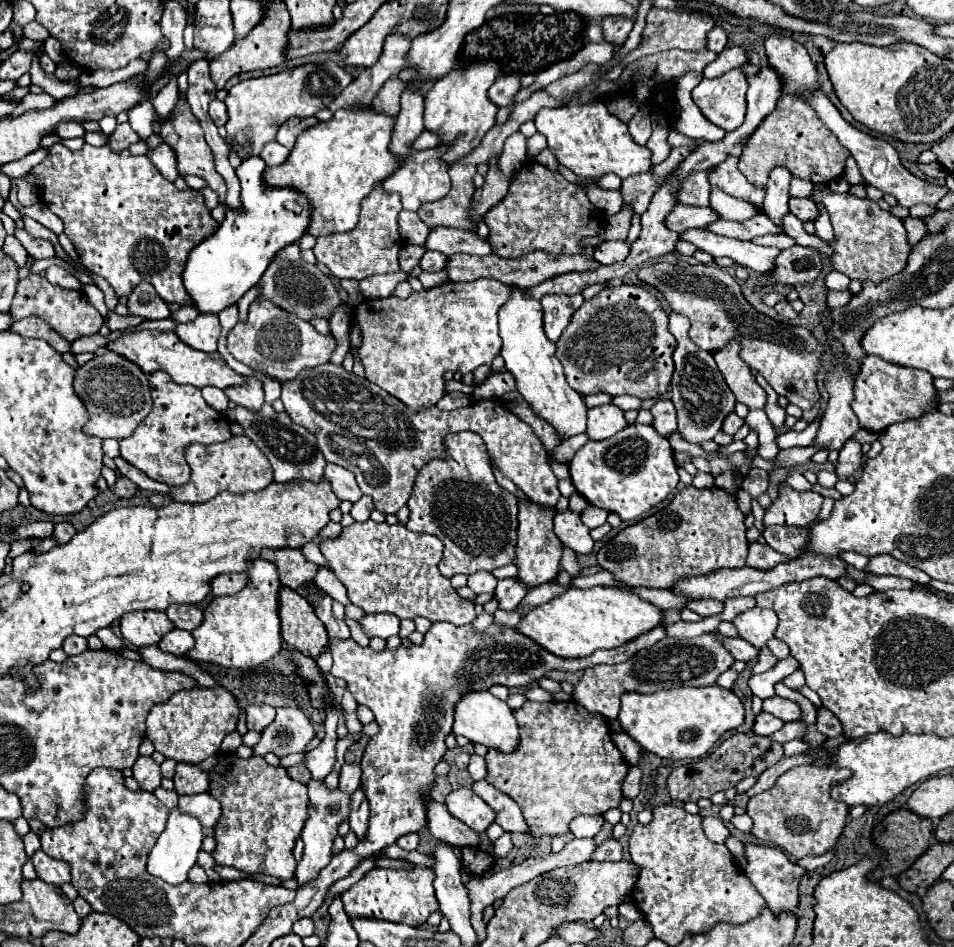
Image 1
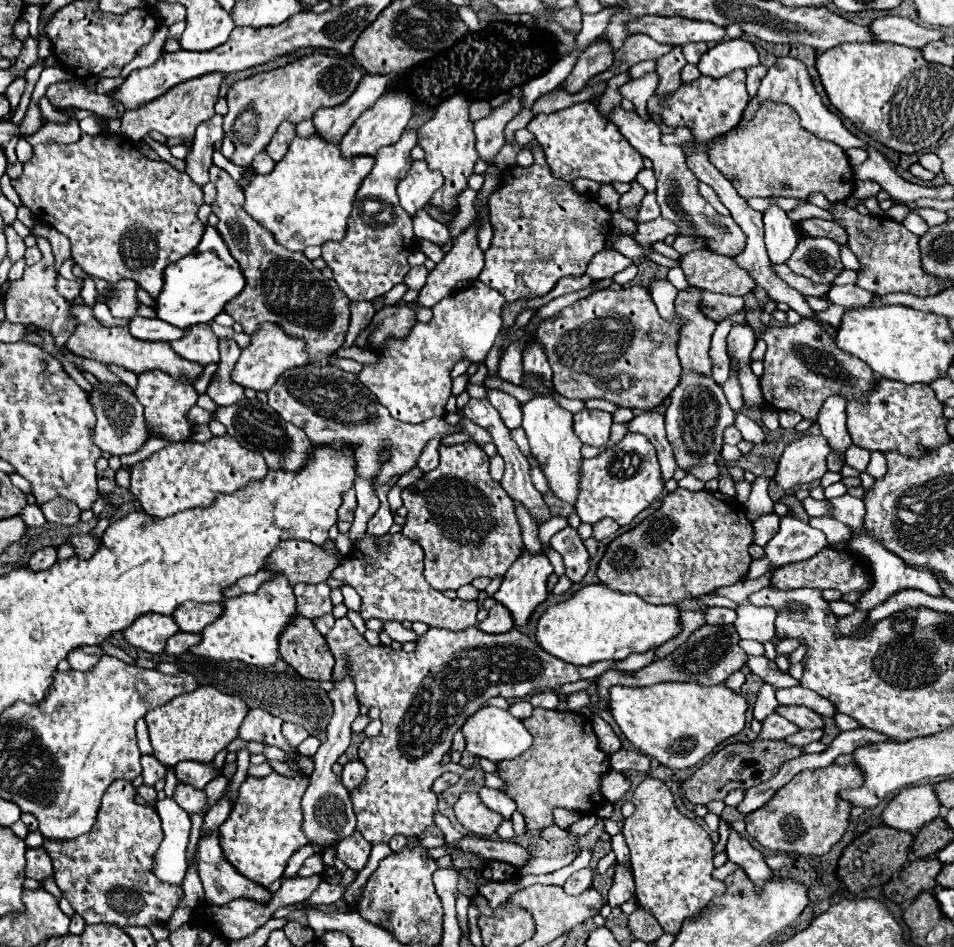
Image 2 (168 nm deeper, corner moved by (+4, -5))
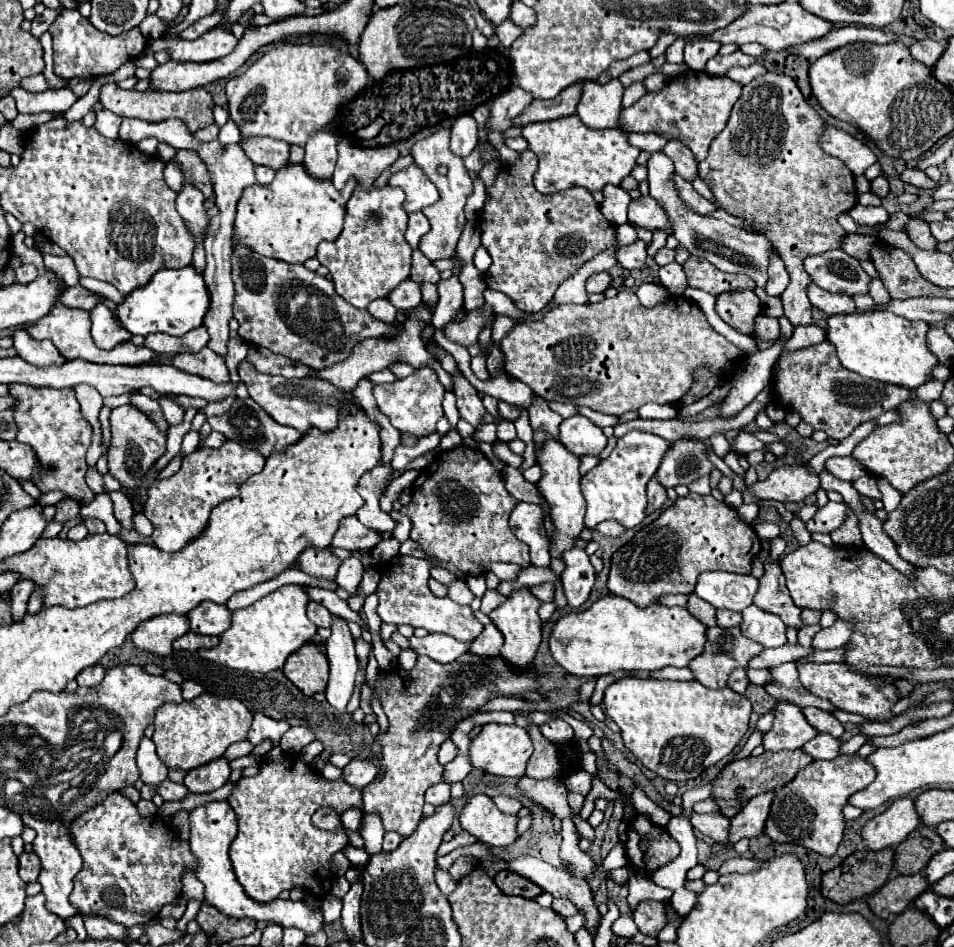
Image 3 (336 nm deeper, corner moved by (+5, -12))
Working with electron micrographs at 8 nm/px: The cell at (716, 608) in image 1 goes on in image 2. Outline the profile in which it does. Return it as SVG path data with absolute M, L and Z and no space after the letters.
M710 607L706 609L706 623L716 625L716 623L734 623L736 621L736 611L728 607Z

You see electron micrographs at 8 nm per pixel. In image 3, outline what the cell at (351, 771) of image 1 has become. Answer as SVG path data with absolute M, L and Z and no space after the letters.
M351 760L343 768L343 780L355 788L367 786L377 776L377 768L369 760Z

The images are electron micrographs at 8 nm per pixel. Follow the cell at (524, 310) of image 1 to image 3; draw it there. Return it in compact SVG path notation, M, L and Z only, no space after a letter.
M543 428L533 432L533 444L535 444L537 466L541 466L541 470L543 470L543 476L535 486L541 492L541 496L549 502L549 508L551 508L551 522L555 526L555 542L551 546L551 556L559 558L563 550L573 546L573 540L579 538L579 532L585 527L586 502L581 488L579 488L581 458L573 456L573 452L569 452L565 446L561 446L559 438L551 438Z

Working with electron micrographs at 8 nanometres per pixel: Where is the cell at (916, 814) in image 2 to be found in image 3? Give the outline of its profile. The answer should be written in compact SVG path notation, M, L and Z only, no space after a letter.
M897 798L883 814L869 820L863 828L867 848L883 850L897 848L913 830L921 828L921 816L915 810L913 798Z

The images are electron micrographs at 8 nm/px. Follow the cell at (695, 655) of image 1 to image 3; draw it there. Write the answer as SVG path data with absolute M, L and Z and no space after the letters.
M713 626L713 628L707 628L705 652L701 652L701 656L695 656L689 662L689 668L695 676L695 680L699 680L703 686L707 686L711 690L723 690L727 686L727 680L729 680L733 668L747 668L751 658L757 656L761 650L763 650L763 646L745 638L739 628Z

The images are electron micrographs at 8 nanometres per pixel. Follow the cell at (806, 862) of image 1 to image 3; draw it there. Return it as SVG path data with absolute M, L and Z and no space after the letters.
M737 856L731 858L727 862L723 862L723 866L719 868L719 874L727 874L727 872L757 872L763 864L757 858L747 858L747 856Z

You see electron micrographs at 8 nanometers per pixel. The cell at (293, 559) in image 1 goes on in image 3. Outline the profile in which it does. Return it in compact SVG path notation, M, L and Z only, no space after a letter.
M307 548L305 552L301 552L301 556L297 558L297 570L313 576L313 578L325 578L325 580L333 580L337 570L339 570L341 560L335 558L331 554L329 548L319 550L319 548Z

